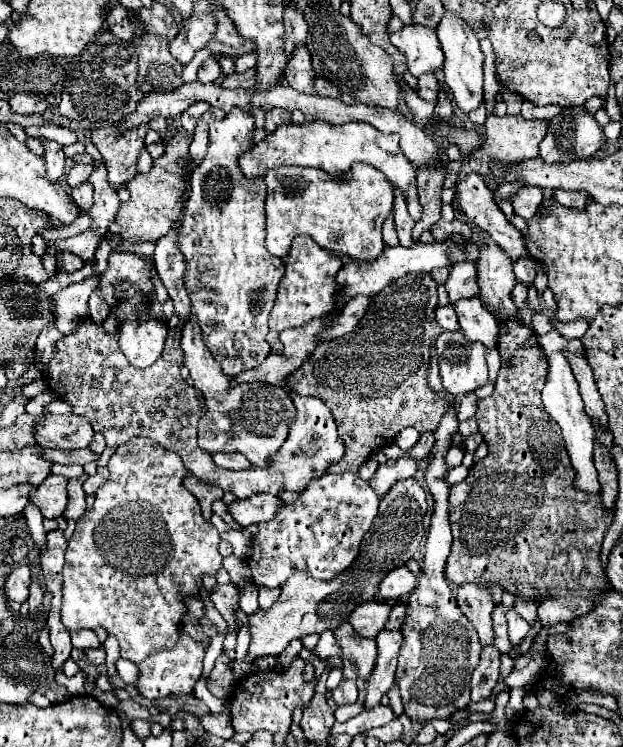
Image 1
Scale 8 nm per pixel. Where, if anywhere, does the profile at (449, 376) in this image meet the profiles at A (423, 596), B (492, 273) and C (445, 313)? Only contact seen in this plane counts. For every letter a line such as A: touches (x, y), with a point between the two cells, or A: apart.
A: touches (453, 395)
B: apart
C: touches (451, 330)

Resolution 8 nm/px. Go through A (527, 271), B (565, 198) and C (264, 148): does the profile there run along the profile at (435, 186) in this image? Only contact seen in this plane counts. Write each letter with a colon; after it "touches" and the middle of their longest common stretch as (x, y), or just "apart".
A: apart
B: apart
C: touches (418, 196)

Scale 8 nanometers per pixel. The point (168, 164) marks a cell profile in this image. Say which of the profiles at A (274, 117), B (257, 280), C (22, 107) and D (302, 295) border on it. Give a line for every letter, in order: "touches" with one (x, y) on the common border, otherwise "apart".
A: apart
B: touches (186, 192)
C: apart
D: apart

